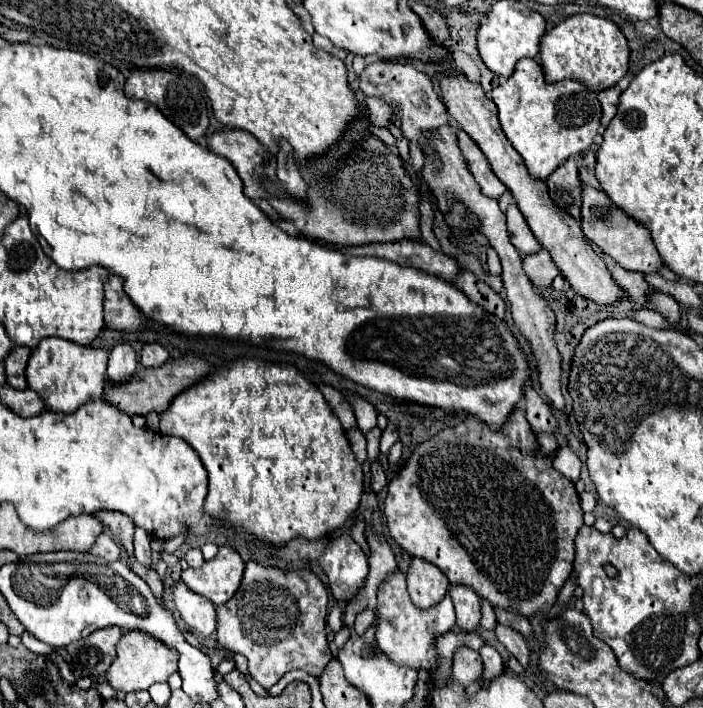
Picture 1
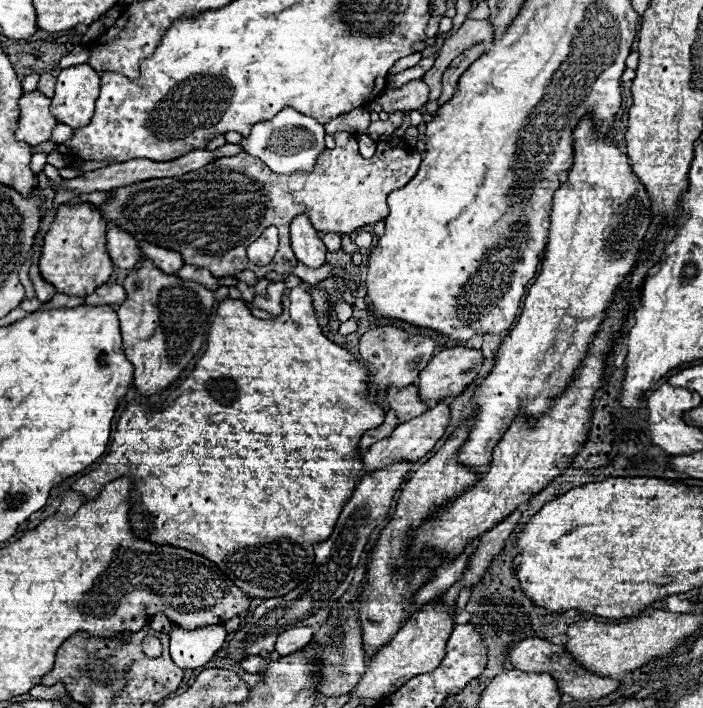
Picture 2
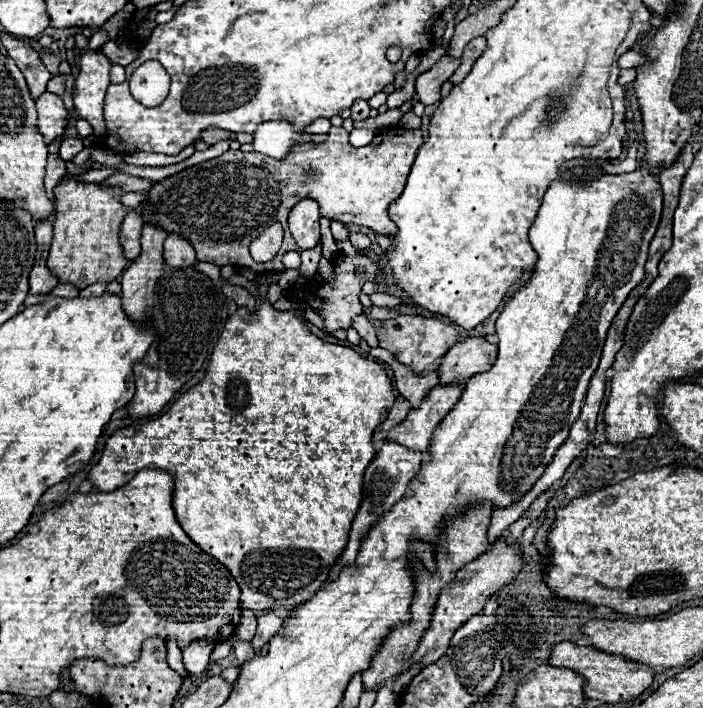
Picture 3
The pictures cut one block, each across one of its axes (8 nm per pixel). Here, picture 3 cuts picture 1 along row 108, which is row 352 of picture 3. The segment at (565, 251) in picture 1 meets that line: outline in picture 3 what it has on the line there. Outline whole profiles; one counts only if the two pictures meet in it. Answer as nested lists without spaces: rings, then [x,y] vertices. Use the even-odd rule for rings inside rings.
[[[466,338],[454,344],[438,366],[440,384],[464,382],[474,374],[488,372],[494,366],[496,352],[496,344],[490,344],[486,338]]]

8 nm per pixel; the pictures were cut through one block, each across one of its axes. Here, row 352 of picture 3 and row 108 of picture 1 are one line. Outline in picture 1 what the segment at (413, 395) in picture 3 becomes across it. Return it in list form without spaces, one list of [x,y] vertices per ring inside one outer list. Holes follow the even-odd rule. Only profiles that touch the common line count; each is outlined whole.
[[[367,97],[366,105],[369,108],[373,108],[373,125],[378,127],[386,127],[387,121],[392,117],[393,113],[382,99],[376,97]]]

